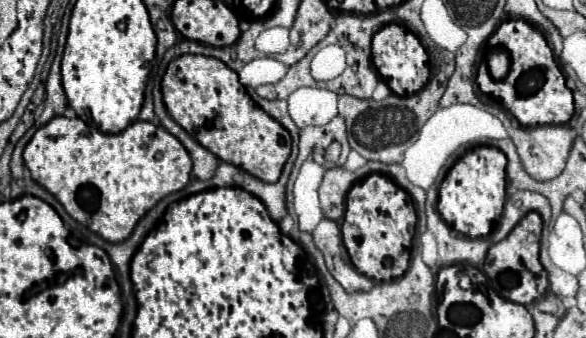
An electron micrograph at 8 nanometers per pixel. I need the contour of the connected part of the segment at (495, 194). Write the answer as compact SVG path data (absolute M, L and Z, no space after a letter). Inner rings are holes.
M477 146L457 160L457 164L447 172L439 190L439 214L453 230L471 238L491 234L505 204L505 164L507 158L499 148Z

